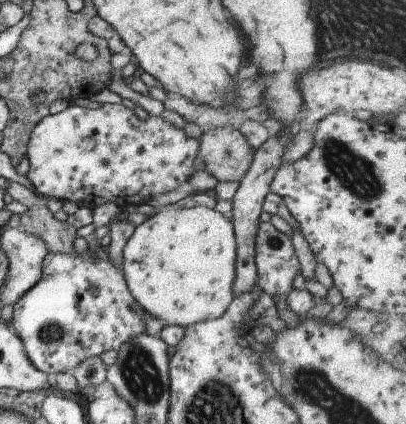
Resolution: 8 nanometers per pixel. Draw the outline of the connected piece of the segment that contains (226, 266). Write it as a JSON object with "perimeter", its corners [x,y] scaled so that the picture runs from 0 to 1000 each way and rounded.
{"perimeter":[[[488,486],[441,493],[421,488],[392,498],[352,521],[303,587],[303,653],[318,691],[352,731],[406,769],[461,776],[490,757],[520,757],[554,743],[574,705],[574,658],[584,620],[584,573],[574,526],[557,505]]]}

